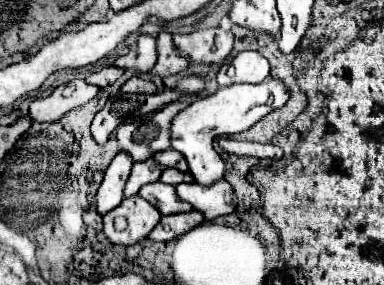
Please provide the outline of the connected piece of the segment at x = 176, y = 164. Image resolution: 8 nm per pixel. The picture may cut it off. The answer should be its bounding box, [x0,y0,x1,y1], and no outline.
[153,150,187,172]

